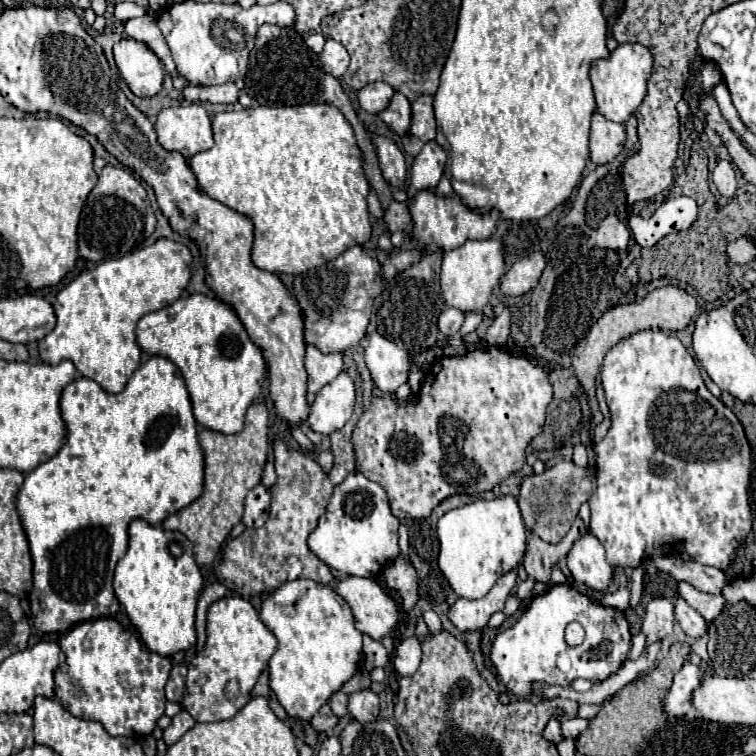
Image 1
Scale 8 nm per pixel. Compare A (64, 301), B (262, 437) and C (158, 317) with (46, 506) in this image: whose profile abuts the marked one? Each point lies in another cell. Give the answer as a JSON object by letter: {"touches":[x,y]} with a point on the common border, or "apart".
{"A":{"touches":[104,388]},"B":{"touches":[203,479]},"C":{"touches":[184,382]}}

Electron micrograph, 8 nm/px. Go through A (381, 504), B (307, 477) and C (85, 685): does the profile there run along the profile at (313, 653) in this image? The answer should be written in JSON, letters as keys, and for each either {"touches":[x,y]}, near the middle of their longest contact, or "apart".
{"A":"apart","B":{"touches":[298,578]},"C":"apart"}

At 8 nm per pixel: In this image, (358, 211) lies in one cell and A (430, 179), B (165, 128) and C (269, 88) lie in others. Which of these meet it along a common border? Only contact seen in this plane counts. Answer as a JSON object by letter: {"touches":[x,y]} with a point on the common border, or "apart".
{"A":"apart","B":{"touches":[213,139]},"C":{"touches":[344,118]}}

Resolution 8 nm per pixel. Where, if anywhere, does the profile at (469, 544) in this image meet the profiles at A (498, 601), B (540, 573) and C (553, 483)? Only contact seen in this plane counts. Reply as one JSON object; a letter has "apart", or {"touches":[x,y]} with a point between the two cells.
{"A":{"touches":[490,589]},"B":{"touches":[525,547]},"C":{"touches":[522,515]}}

